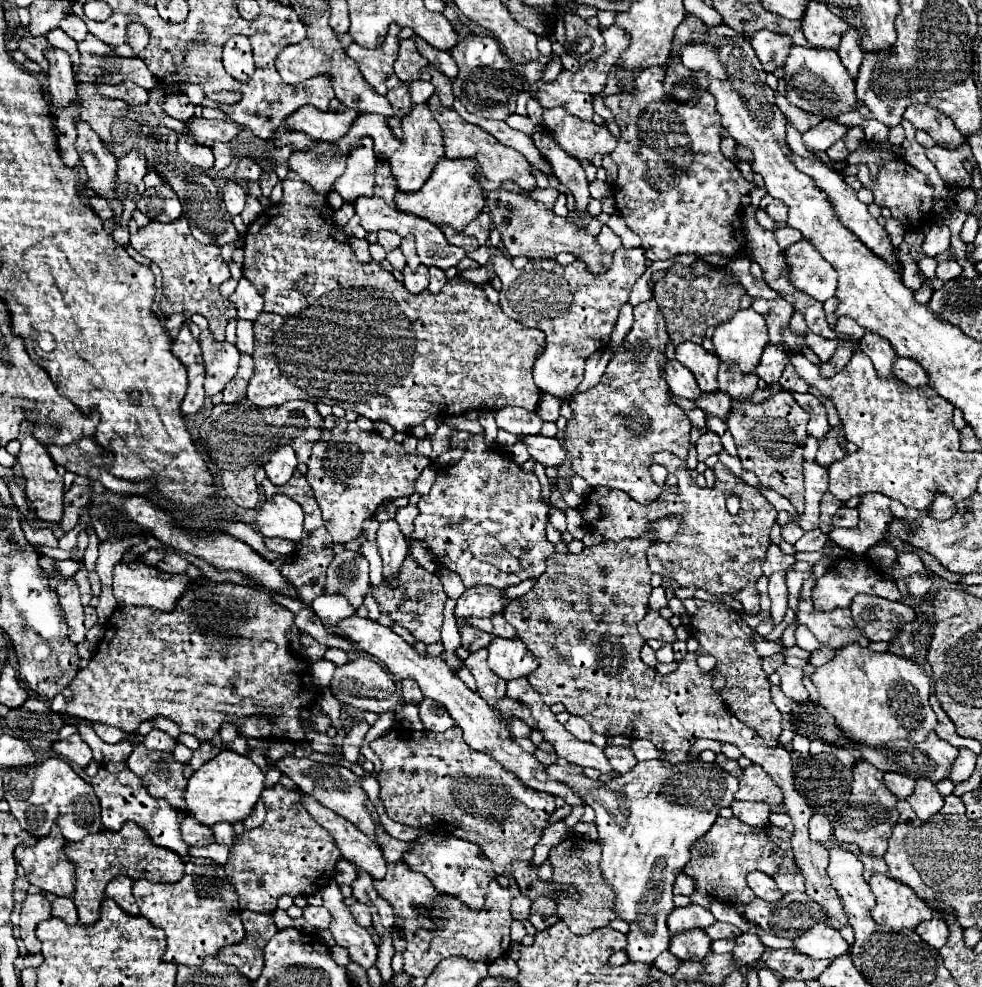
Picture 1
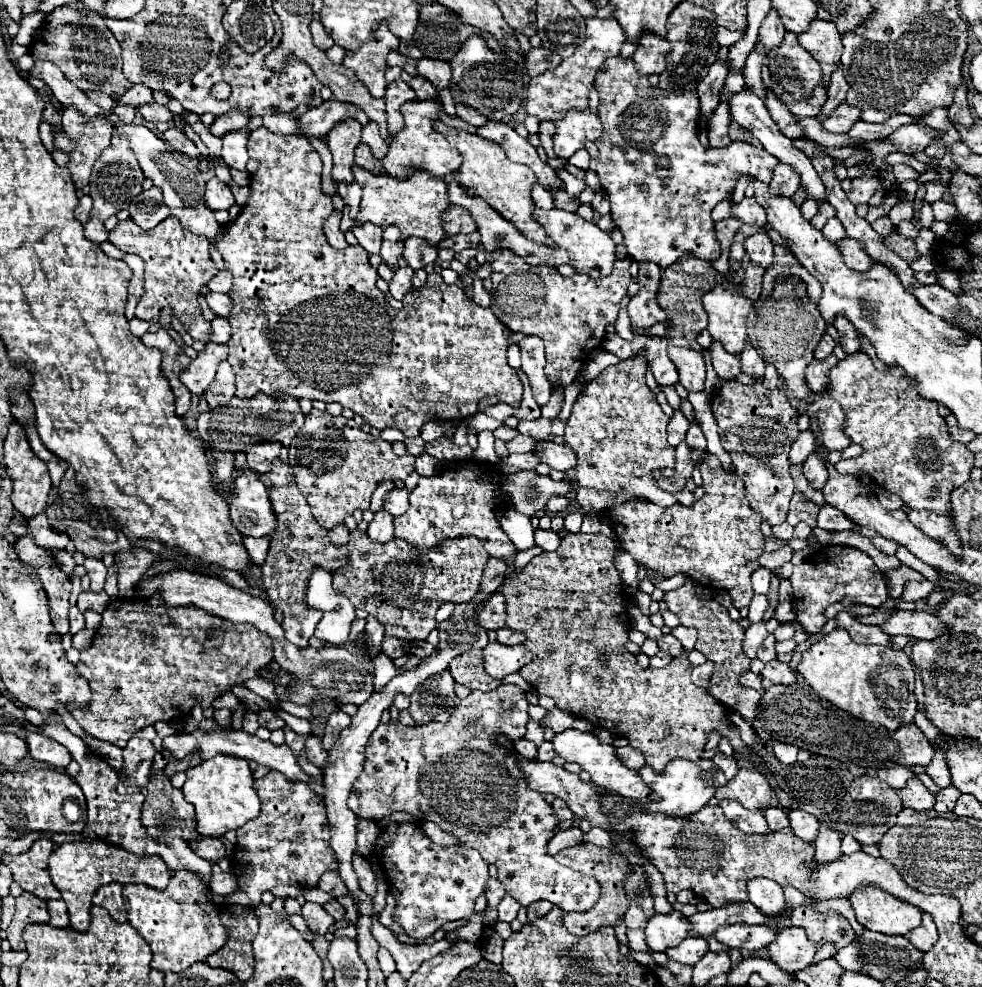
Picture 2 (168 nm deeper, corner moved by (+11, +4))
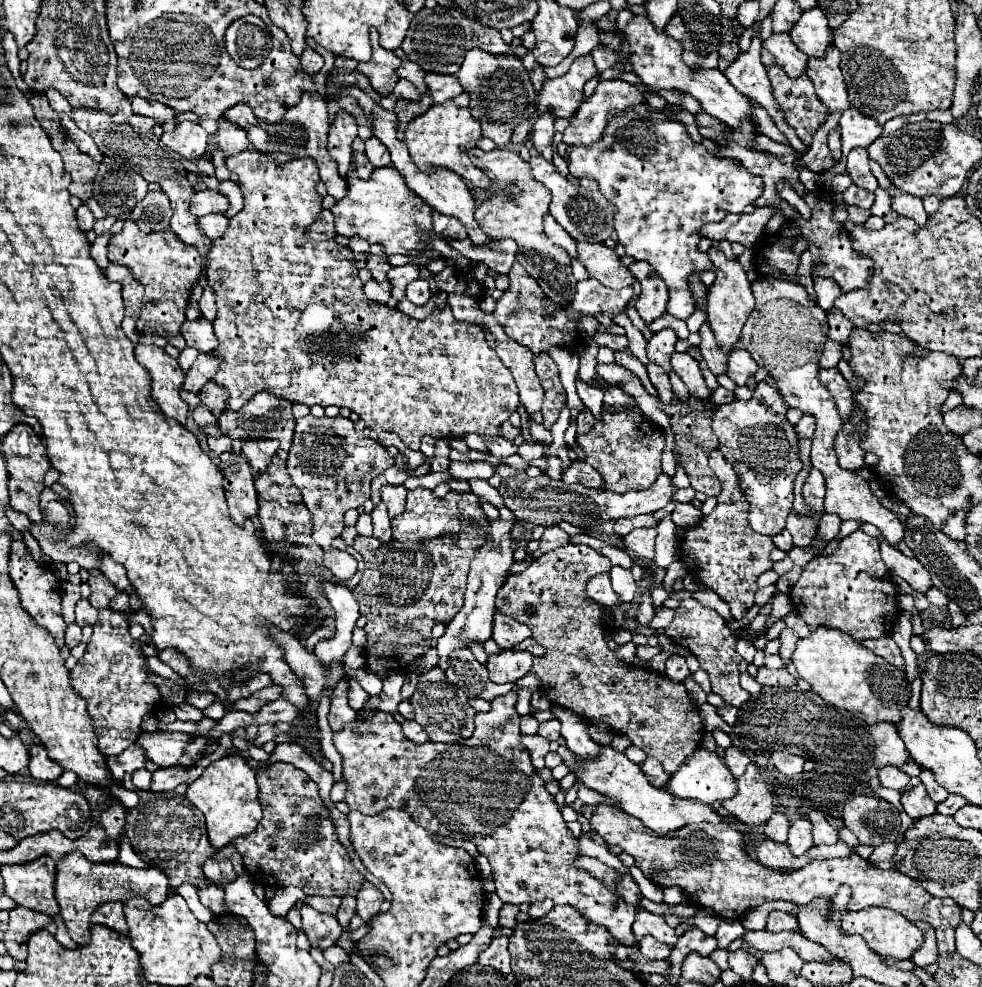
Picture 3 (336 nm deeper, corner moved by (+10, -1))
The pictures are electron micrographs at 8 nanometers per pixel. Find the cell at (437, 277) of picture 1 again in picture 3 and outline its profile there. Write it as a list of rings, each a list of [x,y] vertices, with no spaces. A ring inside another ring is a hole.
[[[425,279],[411,281],[411,285],[407,285],[405,297],[415,305],[425,305],[429,301],[429,283]]]

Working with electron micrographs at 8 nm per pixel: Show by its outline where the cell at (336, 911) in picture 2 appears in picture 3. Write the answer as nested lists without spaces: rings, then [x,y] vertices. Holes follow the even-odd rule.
[[[307,895],[305,897],[305,905],[311,905],[313,909],[317,909],[321,913],[335,915],[339,905],[341,905],[341,899],[339,897],[315,897],[315,895]]]

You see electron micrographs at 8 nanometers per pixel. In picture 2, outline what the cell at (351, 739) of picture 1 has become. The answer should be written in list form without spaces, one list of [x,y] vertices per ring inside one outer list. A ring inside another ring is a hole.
[[[336,710],[330,718],[328,718],[328,726],[326,726],[326,734],[322,738],[324,748],[334,746],[334,740],[338,740],[338,732],[342,732],[344,728],[350,726],[350,716],[344,714],[342,710]]]

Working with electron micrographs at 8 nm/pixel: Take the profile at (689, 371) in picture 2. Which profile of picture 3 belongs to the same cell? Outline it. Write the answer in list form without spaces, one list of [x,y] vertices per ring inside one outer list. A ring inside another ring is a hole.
[[[675,353],[671,357],[671,365],[673,369],[677,371],[677,375],[683,379],[683,383],[687,385],[689,393],[693,397],[699,397],[699,399],[707,399],[713,391],[705,385],[703,381],[703,375],[701,375],[701,369],[699,369],[699,363],[689,355],[689,353]]]

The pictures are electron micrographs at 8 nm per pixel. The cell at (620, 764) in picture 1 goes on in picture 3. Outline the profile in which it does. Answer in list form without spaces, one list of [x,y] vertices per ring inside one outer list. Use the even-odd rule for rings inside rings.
[[[647,757],[647,761],[641,763],[641,771],[647,775],[647,779],[649,779],[655,787],[661,787],[661,789],[667,787],[667,781],[671,779],[671,775],[665,773],[663,765],[661,765],[657,759],[653,759],[653,757]]]

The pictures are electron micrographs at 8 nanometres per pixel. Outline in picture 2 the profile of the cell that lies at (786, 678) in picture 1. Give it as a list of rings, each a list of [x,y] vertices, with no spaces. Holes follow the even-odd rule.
[[[780,660],[766,662],[766,666],[762,670],[762,676],[768,678],[772,684],[786,684],[786,686],[790,686],[790,684],[796,682],[796,676],[792,674],[790,666],[780,662]]]

